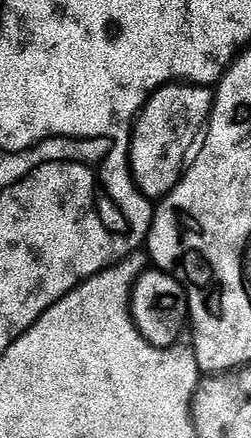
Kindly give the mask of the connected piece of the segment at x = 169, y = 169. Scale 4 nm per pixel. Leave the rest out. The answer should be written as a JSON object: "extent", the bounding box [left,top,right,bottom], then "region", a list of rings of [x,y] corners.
{"extent":[130,81,215,201],"region":[[[179,81],[154,92],[143,107],[130,140],[130,172],[147,199],[161,201],[177,187],[192,152],[210,125],[214,96],[215,92],[209,86]]]}

